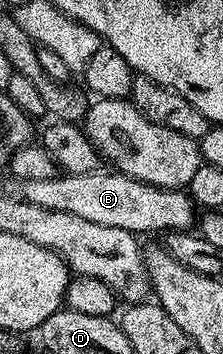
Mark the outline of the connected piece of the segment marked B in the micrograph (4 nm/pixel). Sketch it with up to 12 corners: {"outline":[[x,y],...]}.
{"outline":[[101,169],[21,183],[28,204],[143,236],[186,232],[195,203]]}

